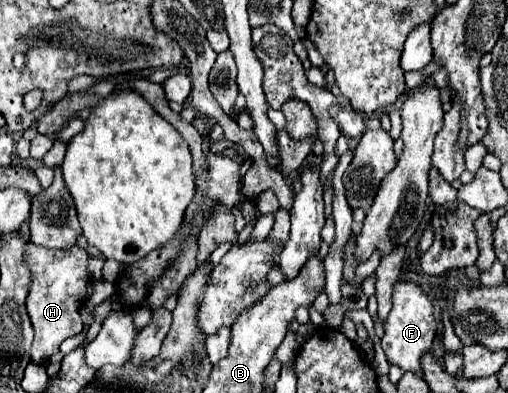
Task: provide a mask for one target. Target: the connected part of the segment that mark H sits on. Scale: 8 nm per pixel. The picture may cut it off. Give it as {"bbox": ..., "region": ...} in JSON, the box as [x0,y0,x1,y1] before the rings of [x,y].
{"bbox":[26,243,92,363],"region":[[[30,243],[26,249],[26,261],[32,271],[32,285],[26,305],[36,333],[32,343],[32,361],[46,363],[46,359],[58,353],[58,347],[64,339],[74,337],[84,329],[80,319],[80,307],[86,303],[86,289],[92,283],[92,275],[88,271],[90,255],[78,245],[72,245],[68,249],[46,249]]]}

